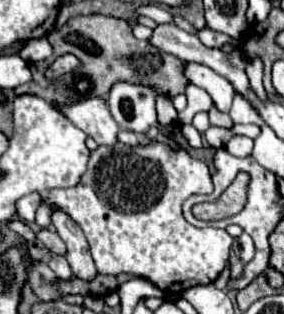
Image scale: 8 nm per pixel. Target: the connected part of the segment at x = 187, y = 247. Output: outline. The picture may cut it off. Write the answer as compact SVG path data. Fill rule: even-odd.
M150 142L146 146L138 144L130 150L118 152L116 148L98 146L90 152L88 170L82 174L80 182L72 188L54 188L44 194L44 202L36 210L36 224L40 228L48 228L50 220L50 206L64 210L84 232L94 264L100 274L136 274L160 290L182 292L186 288L198 284L210 284L222 272L224 264L230 256L232 236L226 230L218 228L194 228L182 216L182 202L192 194L210 194L214 190L210 170L202 160L192 158L184 148L172 150L168 144Z

